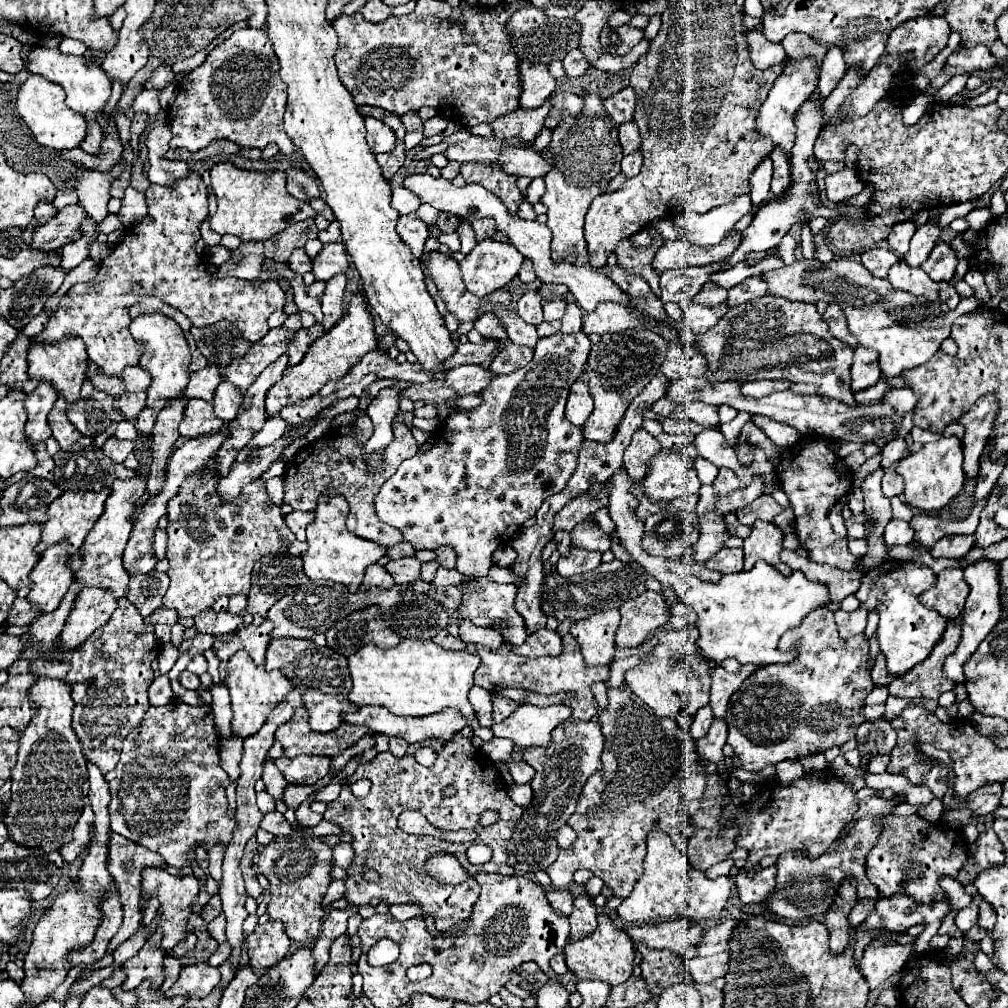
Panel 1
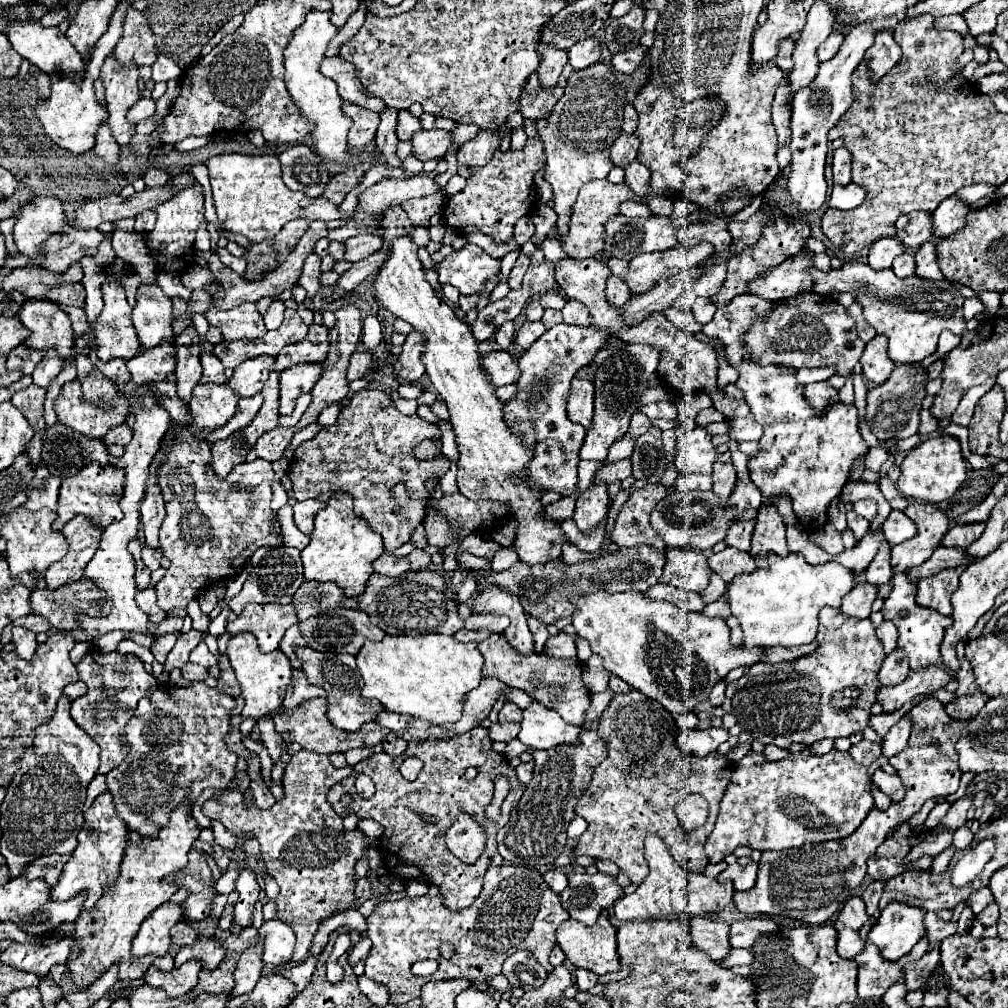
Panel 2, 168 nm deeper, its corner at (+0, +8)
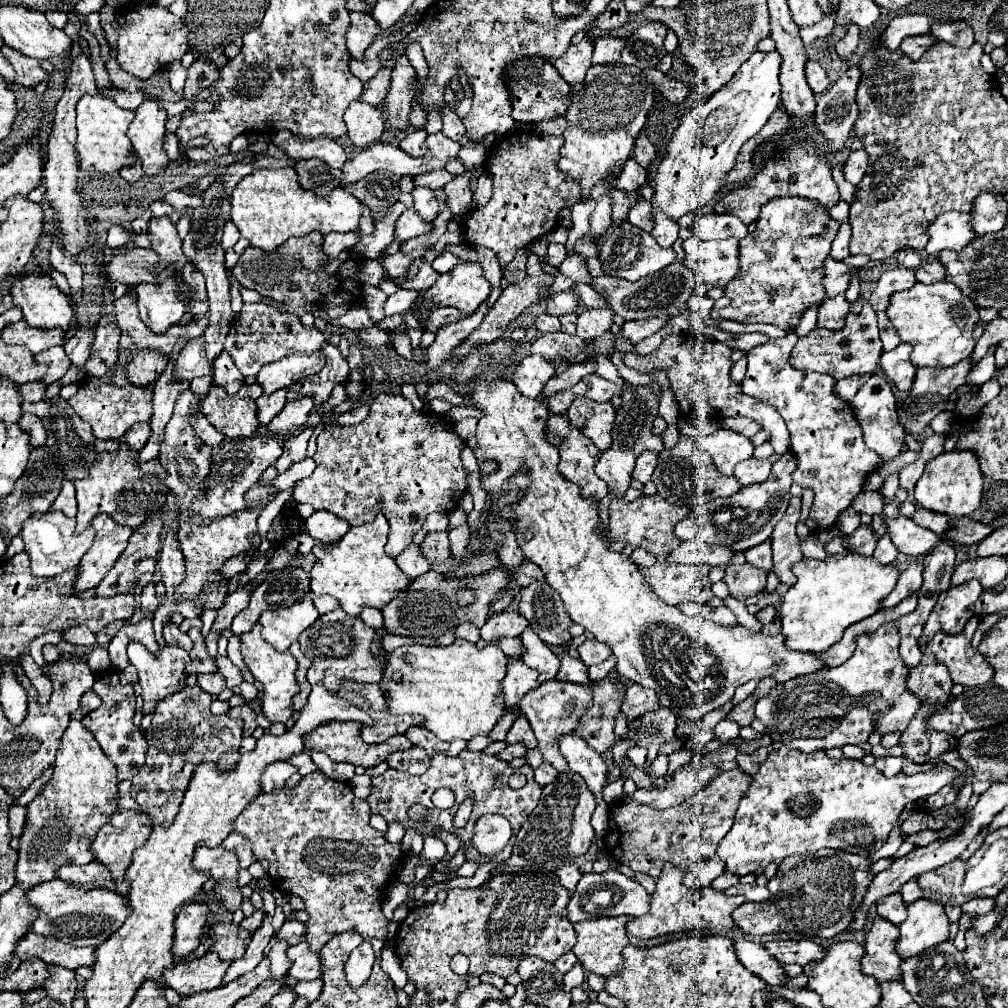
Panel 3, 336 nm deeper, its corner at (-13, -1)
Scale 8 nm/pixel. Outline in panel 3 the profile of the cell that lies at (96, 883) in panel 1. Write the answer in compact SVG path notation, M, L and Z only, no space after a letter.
M118 811L116 815L112 815L110 823L106 823L98 831L96 839L92 841L92 851L96 853L96 859L112 871L112 877L116 879L118 893L122 897L128 895L128 883L126 883L124 875L126 875L126 869L128 869L128 863L132 863L132 853L134 853L136 847L140 847L148 839L150 831L152 831L152 821L146 819L146 815L140 817L136 811Z

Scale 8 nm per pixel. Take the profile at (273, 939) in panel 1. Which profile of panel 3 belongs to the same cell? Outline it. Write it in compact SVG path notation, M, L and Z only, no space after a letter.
M306 943L292 945L288 949L288 957L292 961L292 967L288 971L290 977L294 979L318 979L322 975L322 957L320 953L312 951Z

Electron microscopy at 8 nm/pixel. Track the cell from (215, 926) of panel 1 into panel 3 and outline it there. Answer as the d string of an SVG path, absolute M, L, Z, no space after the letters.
M256 911L252 917L246 917L246 919L240 923L240 927L254 933L254 931L260 927L260 921L264 921L264 915L266 915L264 911Z

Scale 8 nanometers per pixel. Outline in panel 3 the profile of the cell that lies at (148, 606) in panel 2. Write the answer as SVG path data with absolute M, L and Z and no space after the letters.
M166 623L166 627L164 627L164 639L166 639L168 645L176 645L176 647L182 647L186 651L192 649L192 639L186 633L182 633L178 629L178 625L174 625L174 623Z

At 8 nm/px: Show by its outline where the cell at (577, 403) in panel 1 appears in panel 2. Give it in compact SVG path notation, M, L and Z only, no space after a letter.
M573 378L567 396L567 416L583 428L591 426L593 418L593 384L583 378Z

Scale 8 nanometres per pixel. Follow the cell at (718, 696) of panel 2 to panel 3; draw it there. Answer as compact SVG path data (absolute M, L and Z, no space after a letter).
M748 681L746 685L740 685L738 689L736 689L736 693L734 693L734 697L732 697L732 701L734 701L734 705L738 705L740 701L744 701L754 689L756 689L758 685L757 681Z

